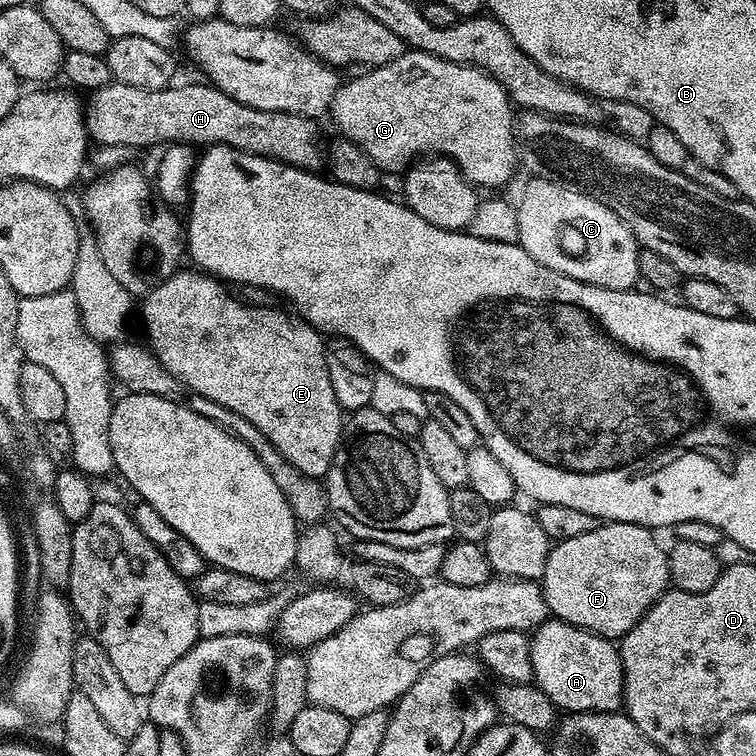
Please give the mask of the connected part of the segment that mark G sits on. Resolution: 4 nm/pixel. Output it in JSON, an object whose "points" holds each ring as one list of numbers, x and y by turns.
{"points":[[405,50,401,56,394,58,394,62,377,64,361,72,364,72,361,76,345,79,336,89,330,120,336,123,339,135,364,150,381,173,403,173,421,158,447,158,458,165,468,181,483,189,506,183,512,171,518,168,514,105,493,76,477,68,446,62,434,54,415,50]]}

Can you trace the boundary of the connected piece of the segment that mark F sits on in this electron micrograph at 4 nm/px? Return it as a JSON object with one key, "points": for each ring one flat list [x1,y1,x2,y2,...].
{"points":[[615,522,601,523,598,530,590,530,590,534,582,534,578,538,566,538,565,540,555,541,548,549,548,557,546,558,546,570,544,571,544,579,542,587,544,597,546,598,546,606,549,613,555,619,578,626,582,630,590,630,594,634,604,636,608,640,616,642,620,637,626,635,646,614,646,610,650,610,650,606,654,606,654,602,664,592,669,591,670,581,668,578,668,554,667,551,655,540,653,529,644,528,641,524,617,524]]}

